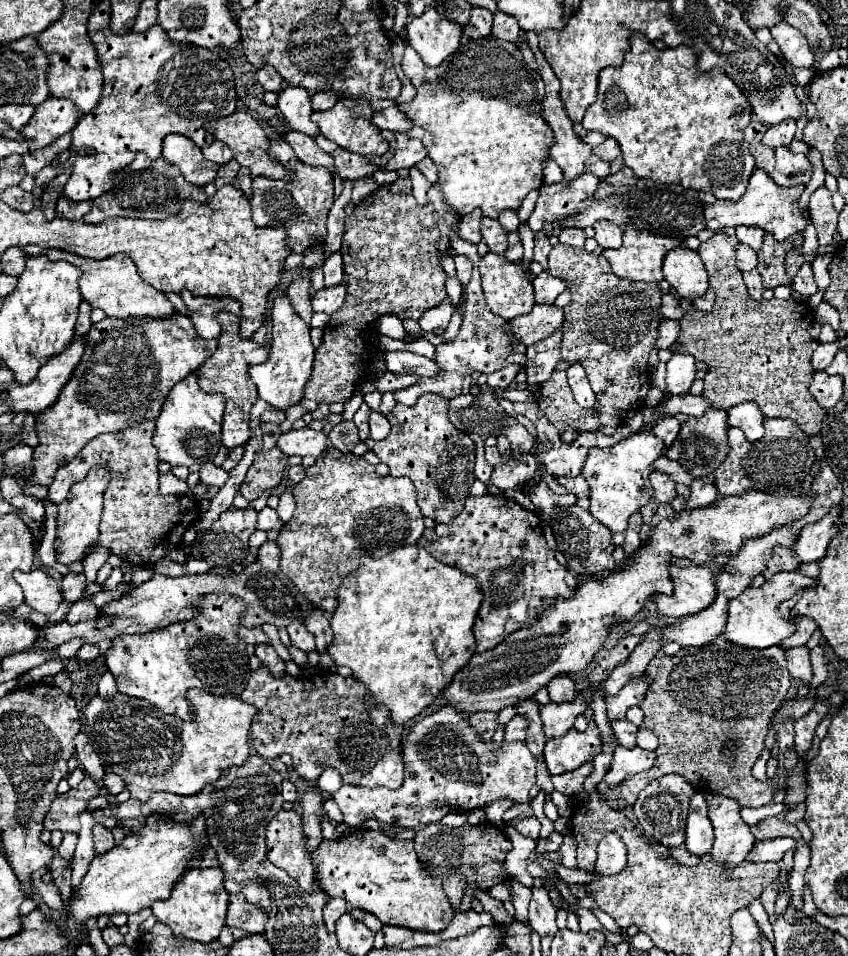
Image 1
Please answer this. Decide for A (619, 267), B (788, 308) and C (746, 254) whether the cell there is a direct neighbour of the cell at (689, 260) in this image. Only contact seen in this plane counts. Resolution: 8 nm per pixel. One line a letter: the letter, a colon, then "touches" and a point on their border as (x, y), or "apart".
A: touches (664, 257)
B: touches (704, 268)
C: apart

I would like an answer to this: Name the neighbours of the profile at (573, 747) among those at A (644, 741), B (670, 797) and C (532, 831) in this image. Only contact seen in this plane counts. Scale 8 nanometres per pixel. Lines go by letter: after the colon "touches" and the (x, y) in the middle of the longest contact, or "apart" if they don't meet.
A: apart
B: apart
C: apart

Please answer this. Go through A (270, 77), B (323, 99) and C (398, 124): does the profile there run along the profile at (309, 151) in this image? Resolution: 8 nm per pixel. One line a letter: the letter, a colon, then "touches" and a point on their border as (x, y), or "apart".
A: apart
B: apart
C: apart

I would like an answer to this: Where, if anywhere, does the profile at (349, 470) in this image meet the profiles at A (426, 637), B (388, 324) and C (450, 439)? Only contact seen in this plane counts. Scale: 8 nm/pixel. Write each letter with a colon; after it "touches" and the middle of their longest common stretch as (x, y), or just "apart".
A: touches (358, 565)
B: apart
C: touches (414, 488)

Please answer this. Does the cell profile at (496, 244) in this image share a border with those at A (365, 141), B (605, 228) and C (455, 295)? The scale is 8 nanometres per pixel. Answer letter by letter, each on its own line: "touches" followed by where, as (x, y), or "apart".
A: apart
B: apart
C: apart

